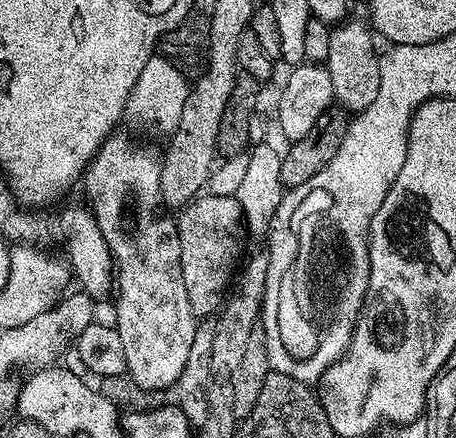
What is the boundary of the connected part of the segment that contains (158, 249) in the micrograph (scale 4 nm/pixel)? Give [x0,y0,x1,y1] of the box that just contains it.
[82,132,198,392]

